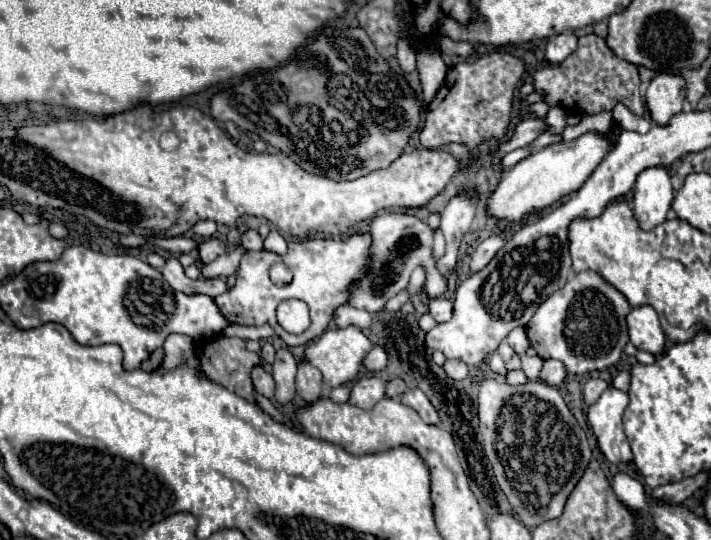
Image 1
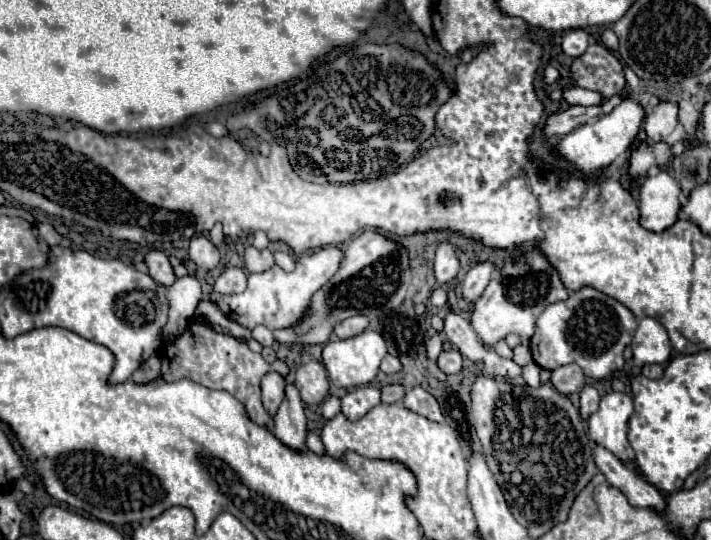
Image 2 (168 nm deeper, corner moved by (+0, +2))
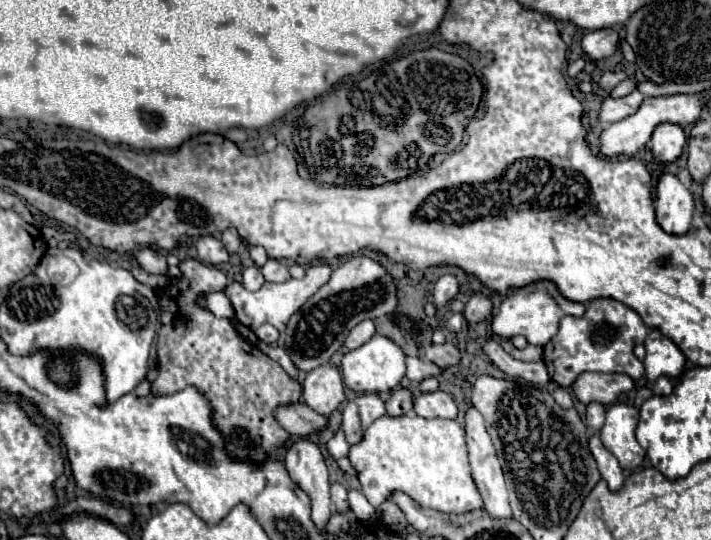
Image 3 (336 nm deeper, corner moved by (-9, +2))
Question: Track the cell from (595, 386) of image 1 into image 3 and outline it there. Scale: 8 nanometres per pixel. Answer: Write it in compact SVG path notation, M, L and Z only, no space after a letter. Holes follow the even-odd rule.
M591 402L587 404L587 426L591 426L593 430L601 430L605 422L605 406L599 402Z

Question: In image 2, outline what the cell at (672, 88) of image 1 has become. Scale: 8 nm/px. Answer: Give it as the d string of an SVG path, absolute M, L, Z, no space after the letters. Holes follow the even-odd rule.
M658 104L658 106L650 108L646 124L644 124L644 132L648 136L648 142L666 140L678 124L676 116L678 116L676 104Z

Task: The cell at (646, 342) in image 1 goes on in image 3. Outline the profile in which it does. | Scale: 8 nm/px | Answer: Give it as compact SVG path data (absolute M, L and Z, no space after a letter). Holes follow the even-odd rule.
M651 330L645 338L645 376L655 382L659 376L679 376L685 368L685 356L671 338L665 338L659 330Z

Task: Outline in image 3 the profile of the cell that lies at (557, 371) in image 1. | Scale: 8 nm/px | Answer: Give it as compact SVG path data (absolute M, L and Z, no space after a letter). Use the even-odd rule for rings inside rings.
M583 372L571 384L579 402L601 402L605 406L613 404L621 392L629 392L633 388L633 380L625 374L599 374L599 372Z

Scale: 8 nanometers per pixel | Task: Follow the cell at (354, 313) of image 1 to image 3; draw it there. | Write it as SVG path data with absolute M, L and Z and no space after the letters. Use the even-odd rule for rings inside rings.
M363 320L363 322L359 322L359 324L349 332L349 336L347 336L347 340L345 340L345 346L347 346L349 350L355 350L355 348L359 348L361 344L365 344L373 334L375 334L375 324L373 324L371 320Z

